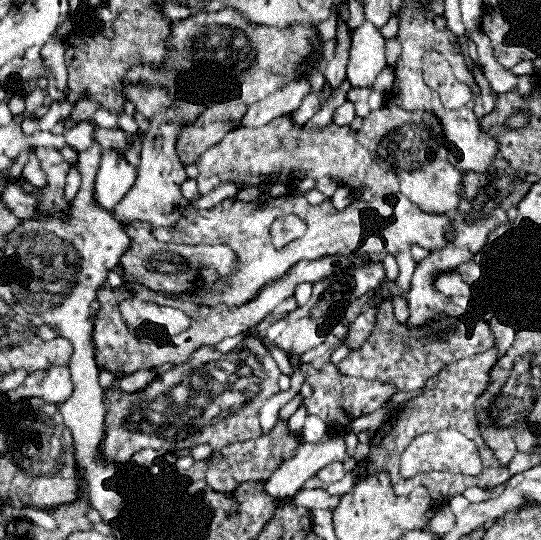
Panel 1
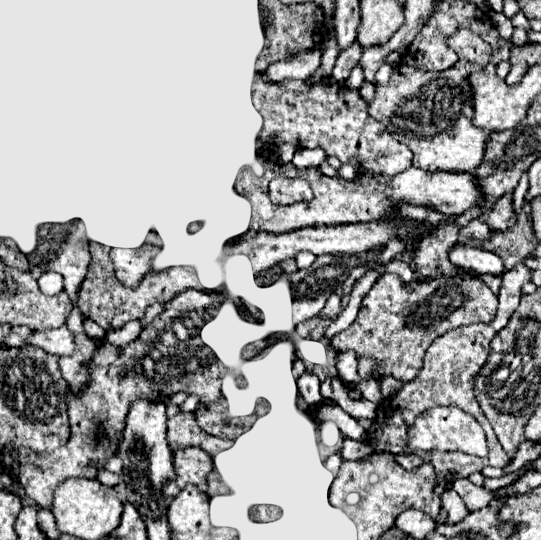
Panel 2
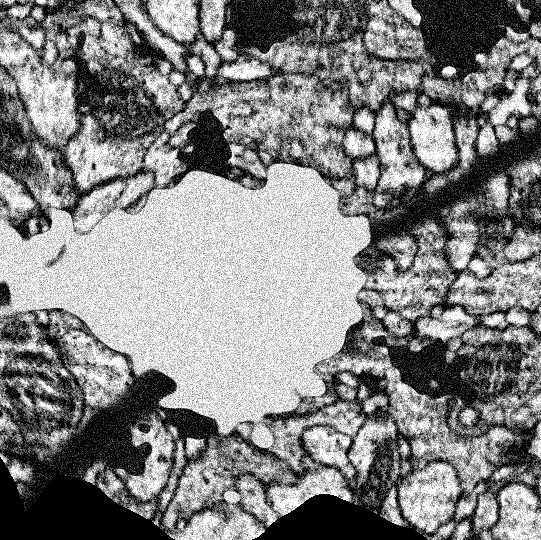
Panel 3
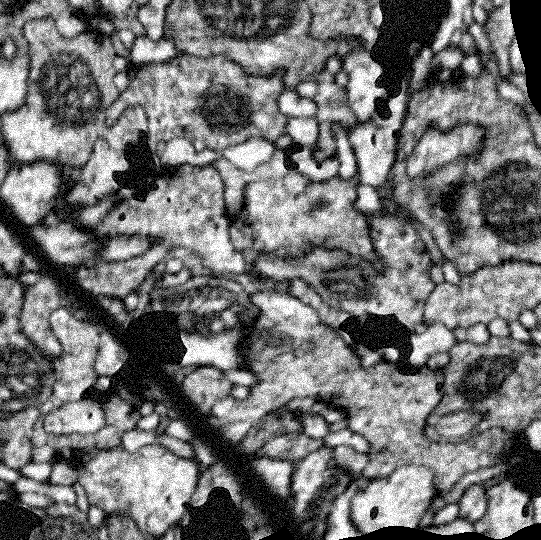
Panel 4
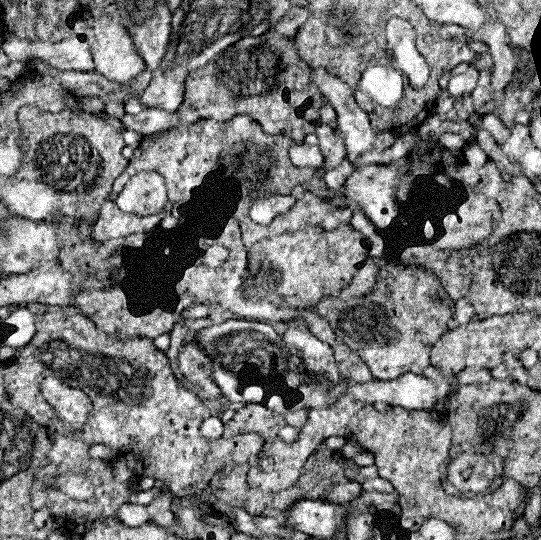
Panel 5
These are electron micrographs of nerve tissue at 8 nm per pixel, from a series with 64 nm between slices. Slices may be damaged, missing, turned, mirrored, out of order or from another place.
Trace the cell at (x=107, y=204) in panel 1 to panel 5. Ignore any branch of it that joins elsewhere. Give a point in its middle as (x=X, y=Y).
(x=351, y=123)

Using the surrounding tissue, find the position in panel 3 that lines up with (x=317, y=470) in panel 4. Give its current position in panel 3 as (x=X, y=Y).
(x=367, y=451)

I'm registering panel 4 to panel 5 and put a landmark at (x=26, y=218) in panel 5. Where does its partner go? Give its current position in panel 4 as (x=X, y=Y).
(x=19, y=158)

